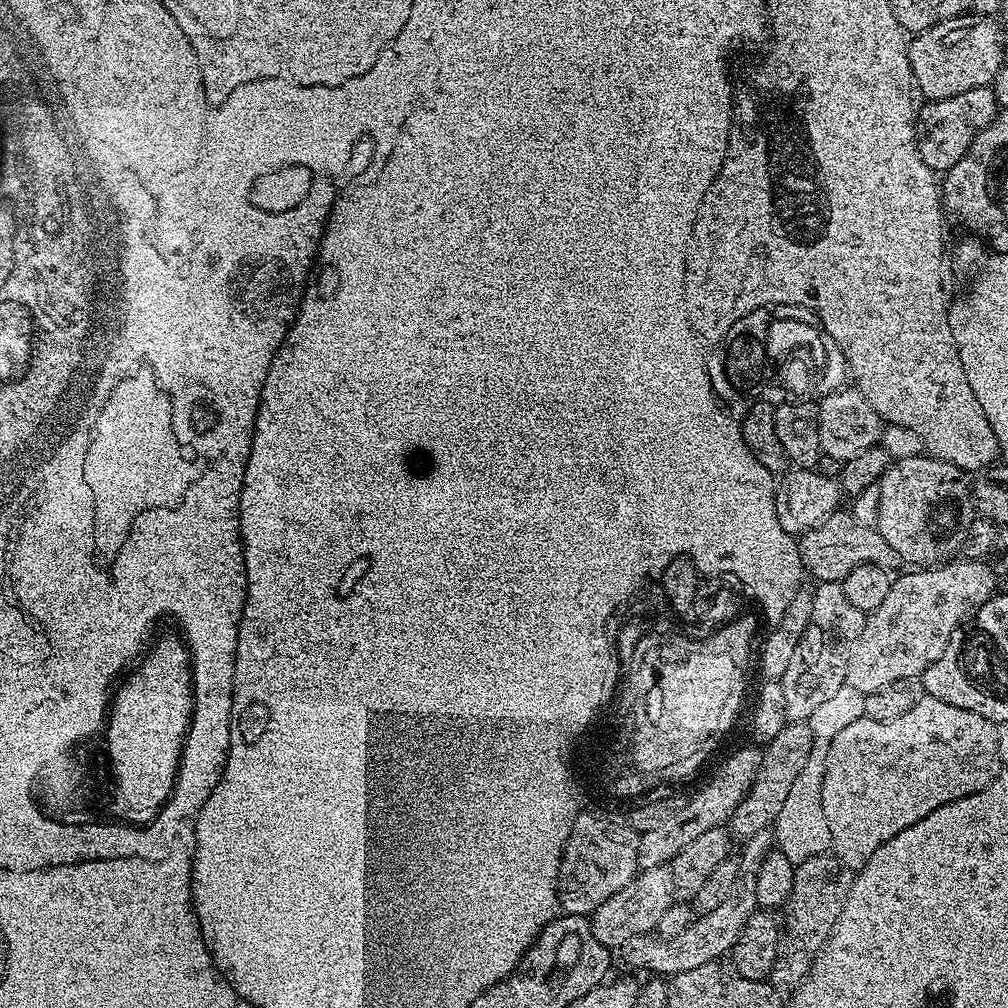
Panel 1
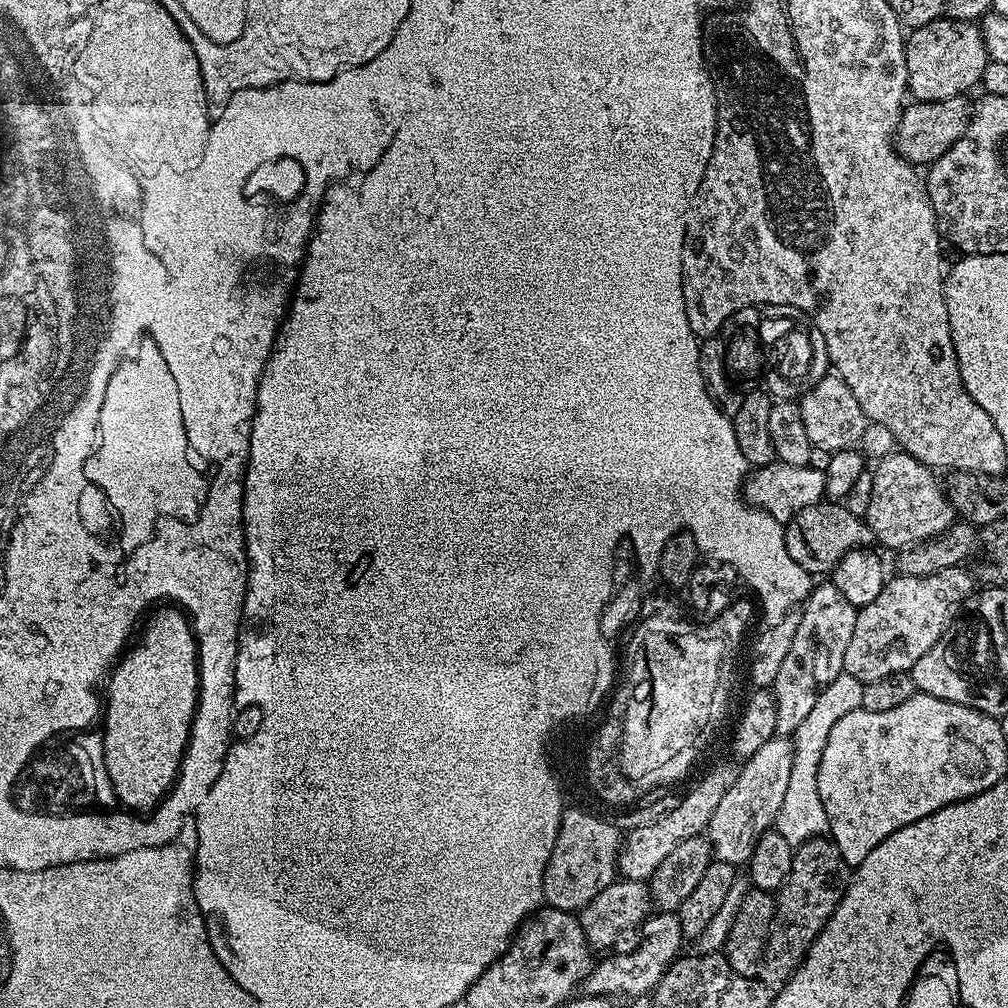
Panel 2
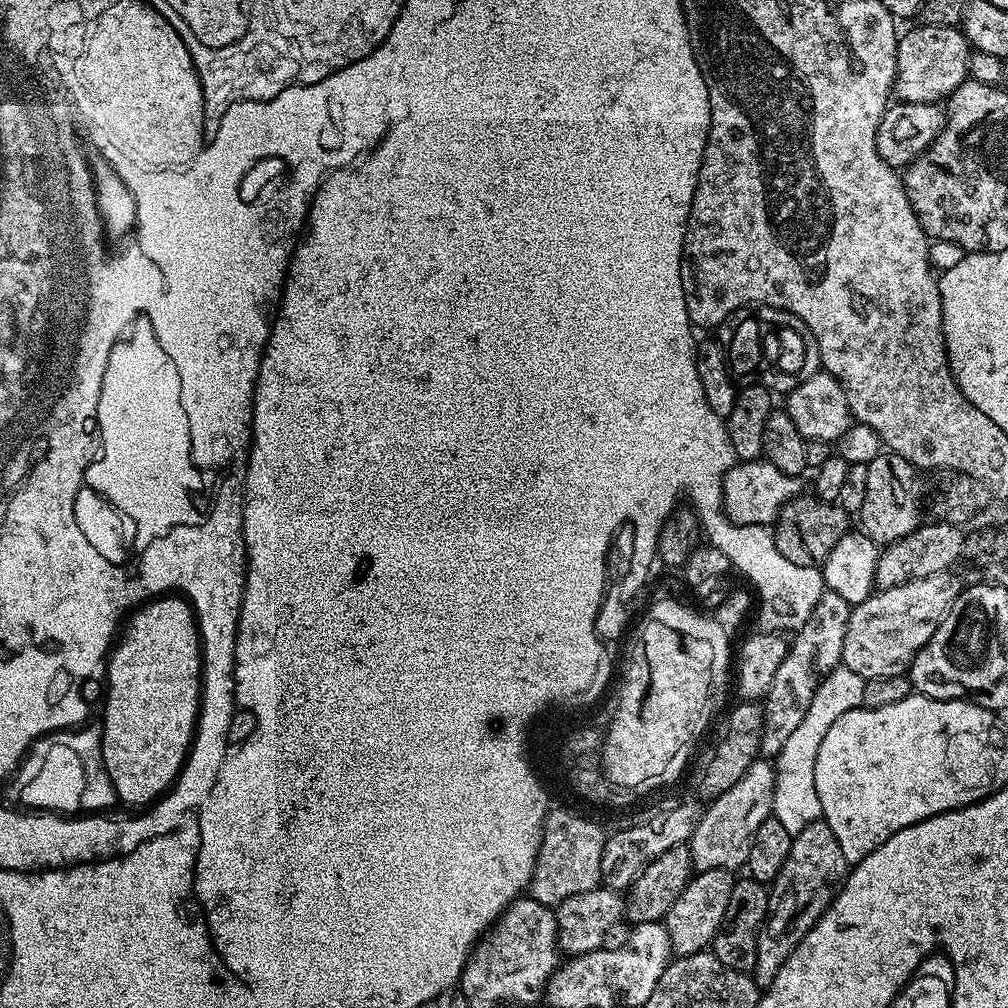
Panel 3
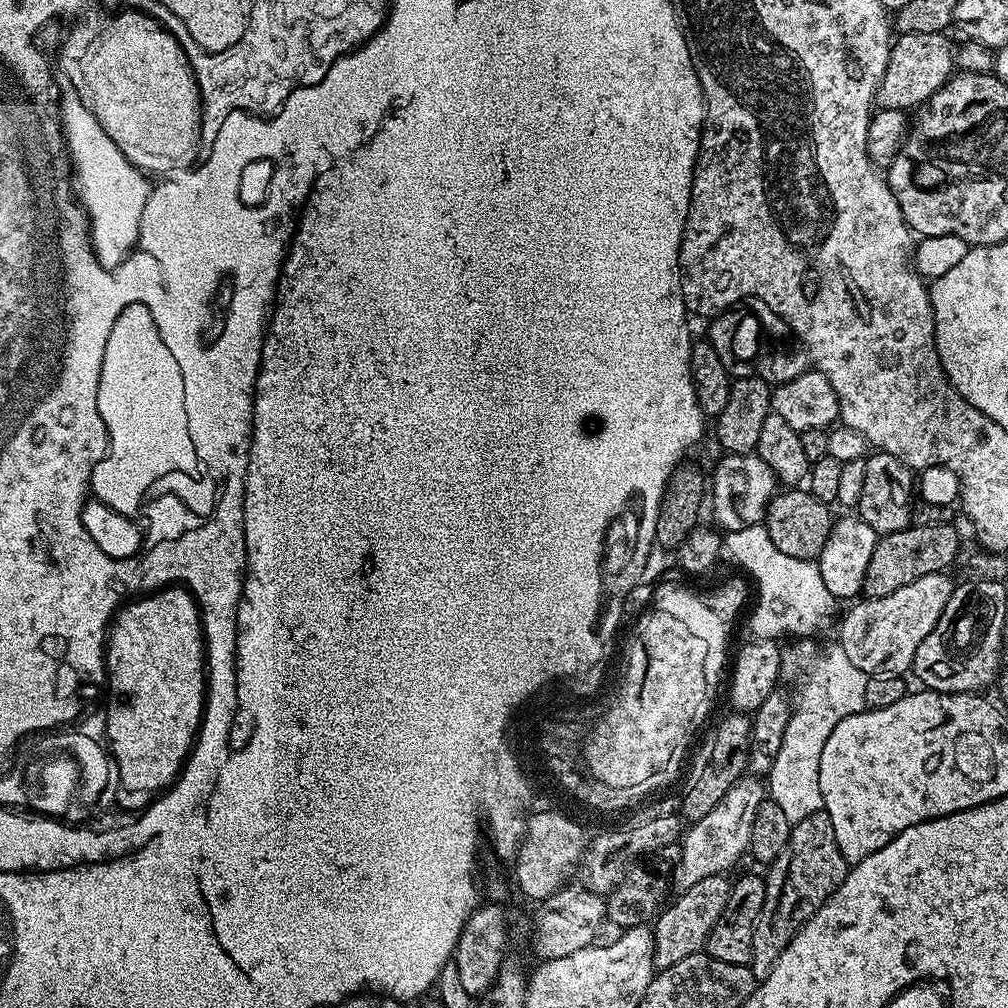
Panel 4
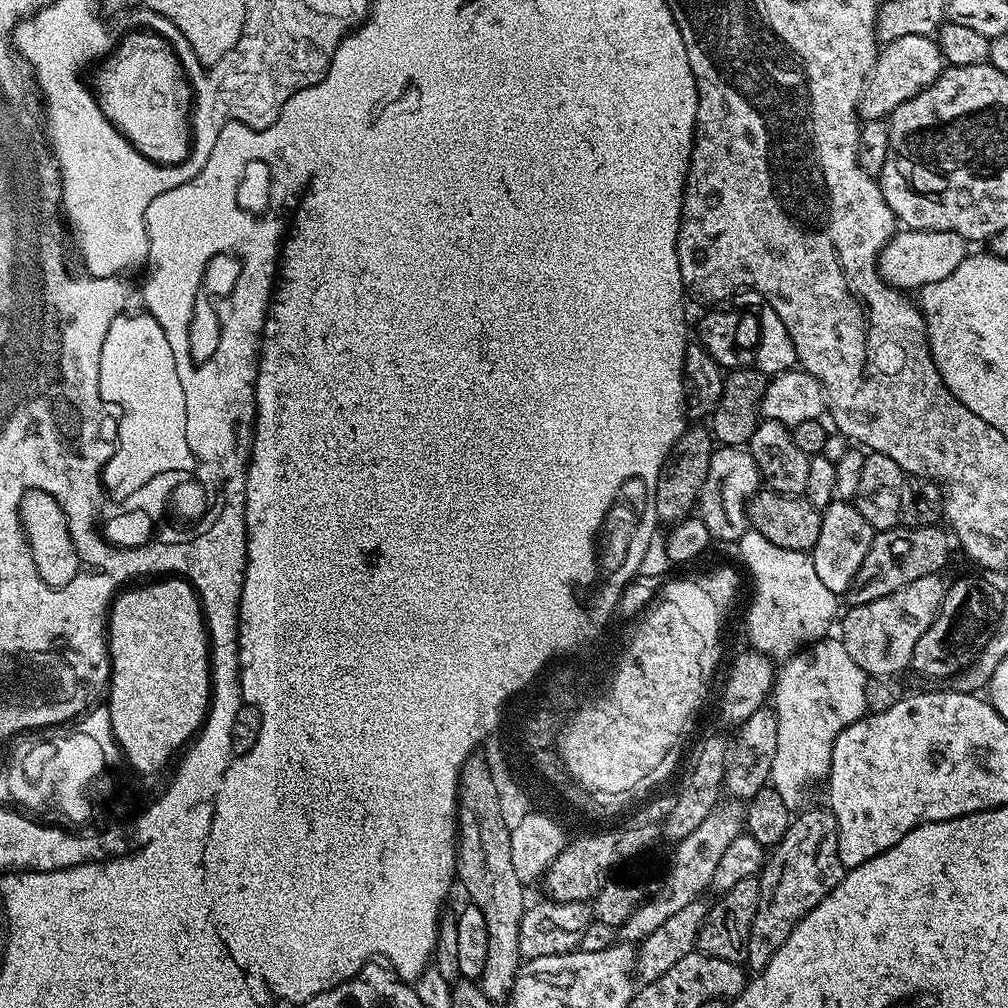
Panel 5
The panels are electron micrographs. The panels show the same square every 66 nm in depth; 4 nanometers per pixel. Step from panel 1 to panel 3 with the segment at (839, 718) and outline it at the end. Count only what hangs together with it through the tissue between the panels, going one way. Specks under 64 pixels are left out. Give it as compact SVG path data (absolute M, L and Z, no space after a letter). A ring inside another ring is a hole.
M843 666L833 668L821 679L814 698L810 698L810 710L806 710L802 723L794 729L794 734L790 734L790 738L782 746L780 755L775 757L776 789L772 815L778 818L778 822L782 822L782 826L786 826L792 837L806 830L810 822L822 817L822 802L818 802L818 790L814 790L814 762L818 758L818 746L822 746L826 730L834 726L837 718L842 718L842 714L863 705L864 682L861 676L854 674L854 670Z

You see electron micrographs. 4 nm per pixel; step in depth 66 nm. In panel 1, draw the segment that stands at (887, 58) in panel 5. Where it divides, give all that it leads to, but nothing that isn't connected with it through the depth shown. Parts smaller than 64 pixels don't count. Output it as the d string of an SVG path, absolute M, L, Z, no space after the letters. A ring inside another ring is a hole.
M961 14L943 24L930 26L924 32L915 33L908 44L908 61L912 71L914 88L917 93L924 95L925 101L954 98L954 94L962 94L962 90L986 88L991 85L994 74L1001 64L1005 63L1004 44L1000 41L1000 28L997 21L990 16Z

